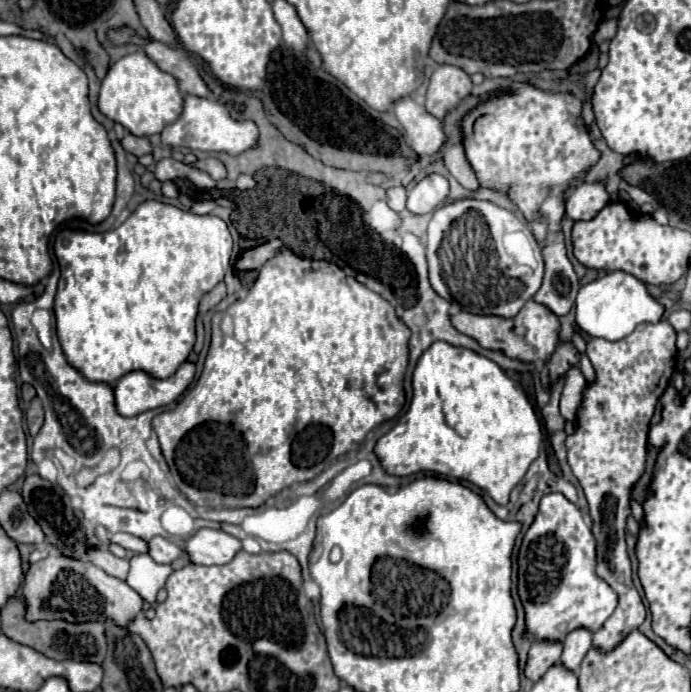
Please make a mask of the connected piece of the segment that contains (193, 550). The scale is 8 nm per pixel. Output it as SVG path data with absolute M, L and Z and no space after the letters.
M203 528L185 542L187 556L193 564L229 564L235 552L241 552L241 540L225 534L223 530Z

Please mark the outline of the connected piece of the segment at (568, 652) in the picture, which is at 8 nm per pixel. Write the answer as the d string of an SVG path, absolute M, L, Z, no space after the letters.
M579 628L579 630L573 630L565 638L563 656L561 656L561 664L565 668L571 668L571 672L577 672L577 668L581 666L587 650L591 648L591 636L593 636L593 632L585 630L585 628Z

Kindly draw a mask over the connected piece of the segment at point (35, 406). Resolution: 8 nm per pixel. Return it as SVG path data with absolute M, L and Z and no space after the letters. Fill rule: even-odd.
M37 396L31 400L31 406L25 412L25 418L27 418L29 434L35 436L41 430L41 426L43 426L43 406L41 406L41 400Z

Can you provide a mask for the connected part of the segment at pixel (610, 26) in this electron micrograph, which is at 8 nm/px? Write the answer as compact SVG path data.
M617 18L601 22L601 24L599 24L599 28L595 30L593 38L591 38L593 46L599 46L601 42L605 42L605 40L611 40L611 38L615 36L615 32L617 32L617 24L619 24L619 20L617 20Z

